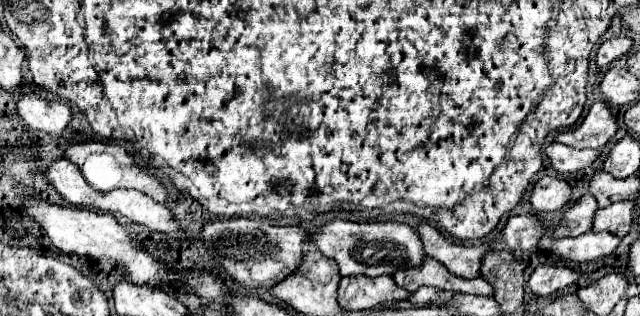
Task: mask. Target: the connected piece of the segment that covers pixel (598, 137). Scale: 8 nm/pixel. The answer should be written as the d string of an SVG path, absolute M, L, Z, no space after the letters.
M596 101L590 107L586 119L576 129L558 133L556 141L570 145L574 149L600 149L614 137L616 131L616 117L610 113L606 103Z

